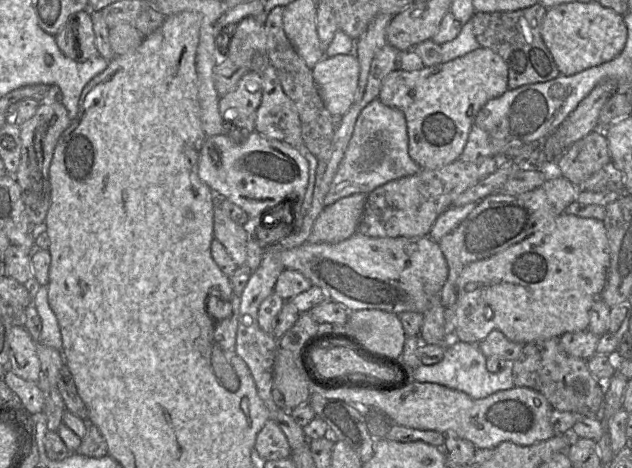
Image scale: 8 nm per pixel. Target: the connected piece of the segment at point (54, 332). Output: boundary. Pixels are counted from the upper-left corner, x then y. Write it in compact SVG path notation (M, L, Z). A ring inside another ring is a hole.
M48 286L40 287L33 304L36 307L42 323L39 341L36 343L56 348L63 354L63 341L60 326L56 314L50 307L48 301Z

